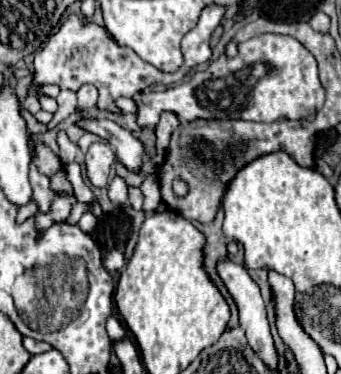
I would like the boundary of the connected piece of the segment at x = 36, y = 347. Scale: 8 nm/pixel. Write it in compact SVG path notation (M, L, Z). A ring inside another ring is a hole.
M24 338L24 348L30 354L42 354L42 352L48 352L50 350L50 344L48 342L38 342L34 338Z

